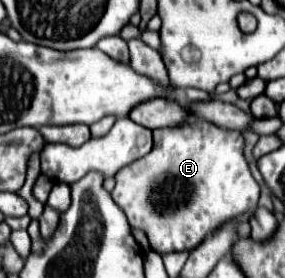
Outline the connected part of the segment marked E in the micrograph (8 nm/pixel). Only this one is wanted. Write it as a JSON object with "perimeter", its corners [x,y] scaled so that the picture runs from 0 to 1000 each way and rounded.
{"perimeter":[[[705,424],[670,432],[656,460],[537,468],[530,547],[418,612],[404,647],[411,662],[389,691],[404,734],[439,763],[467,820],[495,820],[516,842],[530,892],[558,914],[677,899],[719,849],[768,820],[768,806],[888,755],[909,719],[909,662],[881,633],[874,590],[853,561],[853,489]]]}

